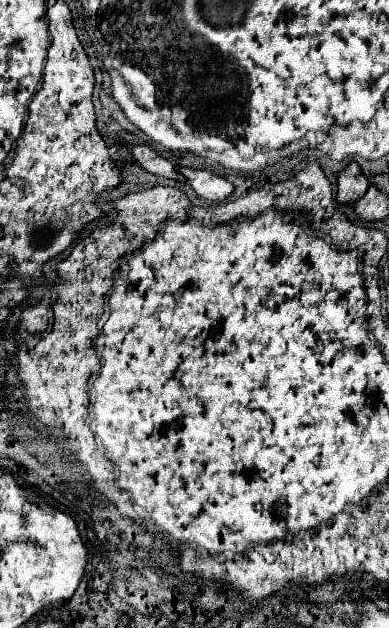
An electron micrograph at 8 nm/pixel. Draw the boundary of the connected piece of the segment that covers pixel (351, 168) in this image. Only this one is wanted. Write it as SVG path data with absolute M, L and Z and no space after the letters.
M355 161L349 163L339 173L337 181L339 181L339 185L337 185L337 201L339 203L349 203L349 201L359 199L367 191L367 187L369 187L367 177L363 175L361 167Z

